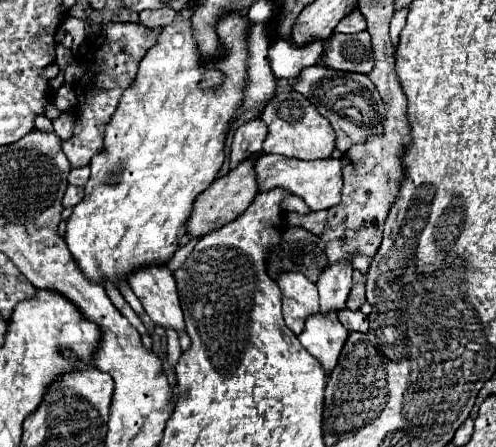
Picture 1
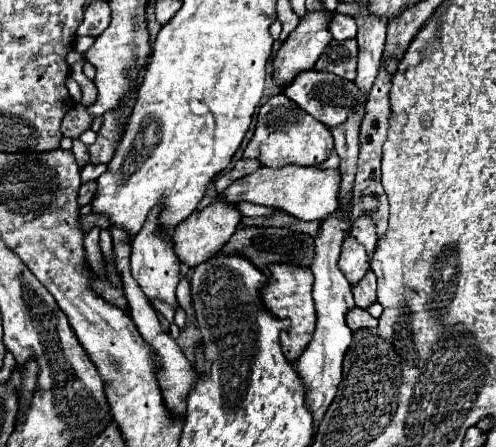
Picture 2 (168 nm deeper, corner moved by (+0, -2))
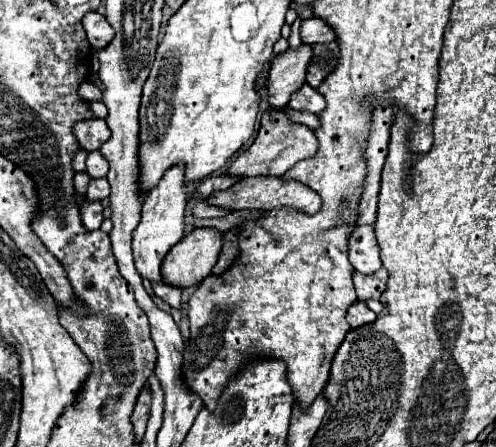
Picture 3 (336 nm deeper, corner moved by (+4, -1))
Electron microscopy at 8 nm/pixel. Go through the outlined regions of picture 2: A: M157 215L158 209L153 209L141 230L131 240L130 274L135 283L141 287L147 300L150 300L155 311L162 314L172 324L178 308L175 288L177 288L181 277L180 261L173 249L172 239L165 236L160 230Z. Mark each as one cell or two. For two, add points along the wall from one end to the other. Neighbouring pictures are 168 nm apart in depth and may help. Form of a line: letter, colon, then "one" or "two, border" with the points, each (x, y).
A: two, border (150, 302), (154, 299), (165, 301), (175, 311)

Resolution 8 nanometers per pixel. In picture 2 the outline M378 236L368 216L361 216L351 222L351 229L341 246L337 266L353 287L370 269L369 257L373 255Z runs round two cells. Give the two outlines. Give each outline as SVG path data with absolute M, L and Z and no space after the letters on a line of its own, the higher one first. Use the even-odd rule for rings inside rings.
M361 216L351 222L351 229L348 234L354 236L359 244L361 244L367 253L367 257L371 257L378 242L375 227L368 216Z
M347 234L342 243L337 266L340 267L341 273L345 275L351 287L360 282L370 269L370 261L365 248L350 234Z

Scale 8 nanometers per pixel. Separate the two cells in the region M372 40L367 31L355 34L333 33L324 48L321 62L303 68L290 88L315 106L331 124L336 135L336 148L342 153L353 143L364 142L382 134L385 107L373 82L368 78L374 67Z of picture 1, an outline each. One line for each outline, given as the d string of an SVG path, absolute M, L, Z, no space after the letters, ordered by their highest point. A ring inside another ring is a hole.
M367 31L333 33L324 48L321 64L343 72L368 75L374 67L372 40Z
M319 62L303 68L291 82L290 88L303 94L304 98L309 99L316 110L329 120L336 135L336 148L342 153L349 150L353 143L364 142L365 139L382 134L385 107L368 75L333 70Z

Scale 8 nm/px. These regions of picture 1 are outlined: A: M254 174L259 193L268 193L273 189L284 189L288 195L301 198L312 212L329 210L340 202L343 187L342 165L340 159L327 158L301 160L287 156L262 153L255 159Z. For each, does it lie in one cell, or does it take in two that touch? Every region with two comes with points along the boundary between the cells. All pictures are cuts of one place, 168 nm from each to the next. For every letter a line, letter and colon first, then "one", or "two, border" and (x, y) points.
A: one

